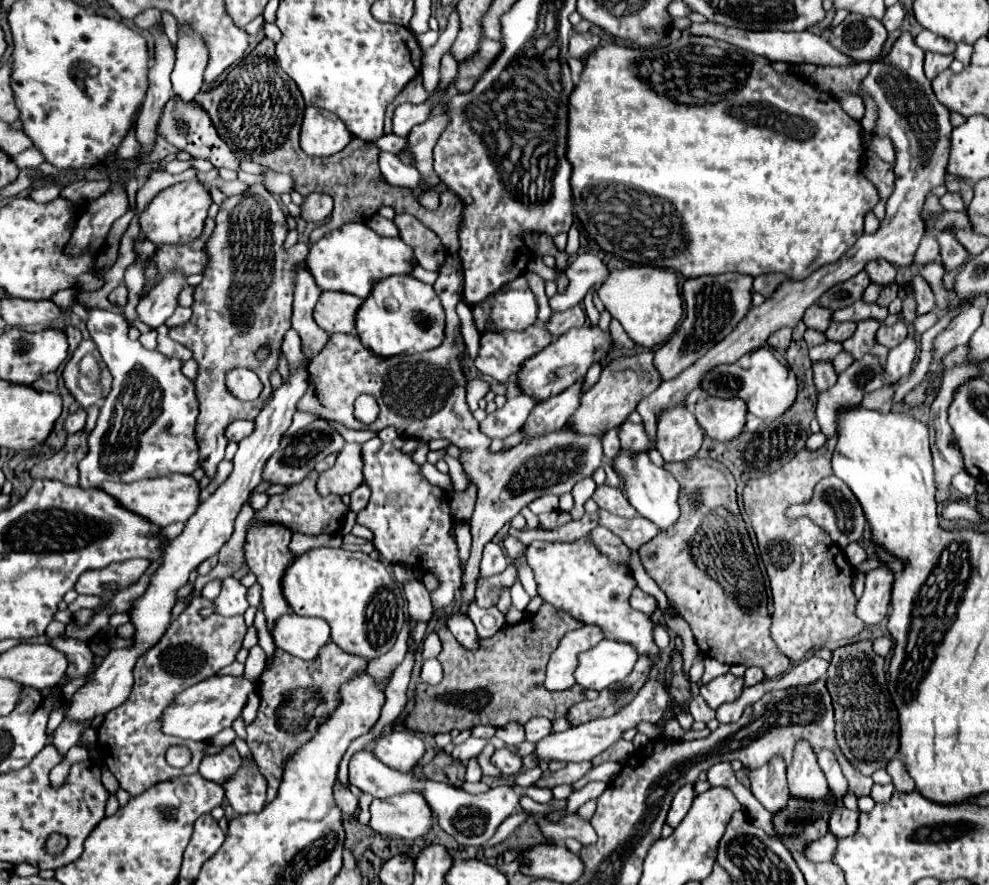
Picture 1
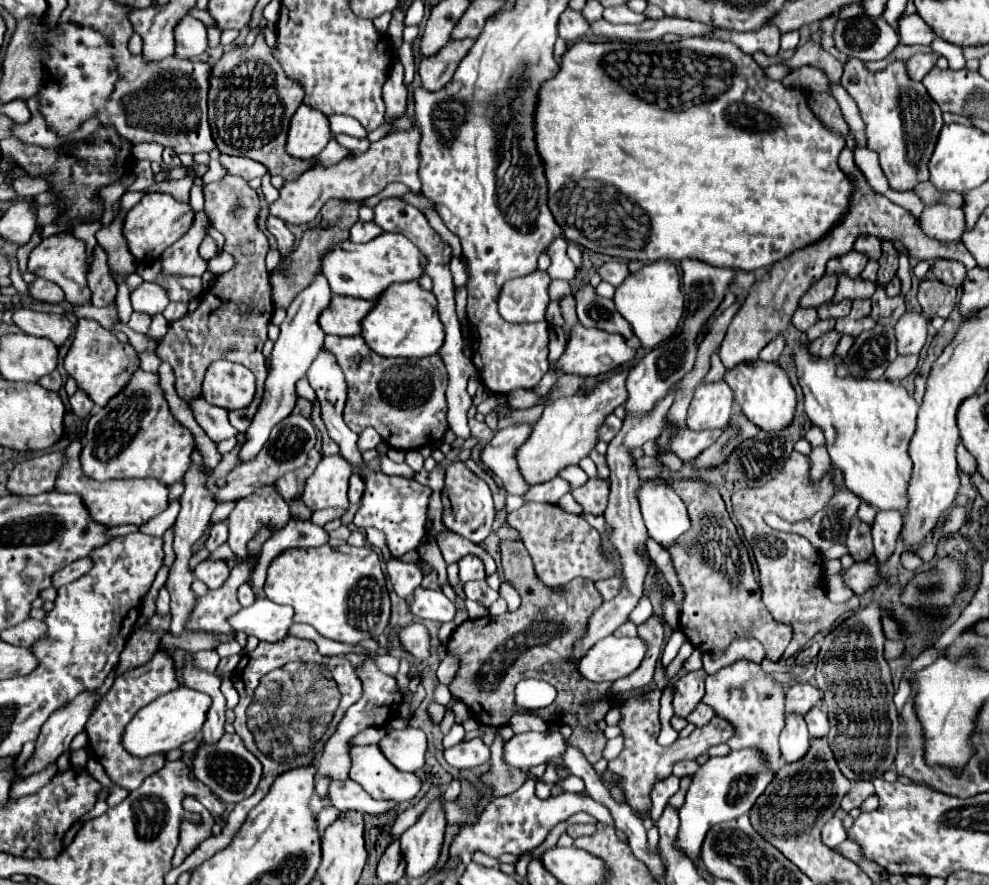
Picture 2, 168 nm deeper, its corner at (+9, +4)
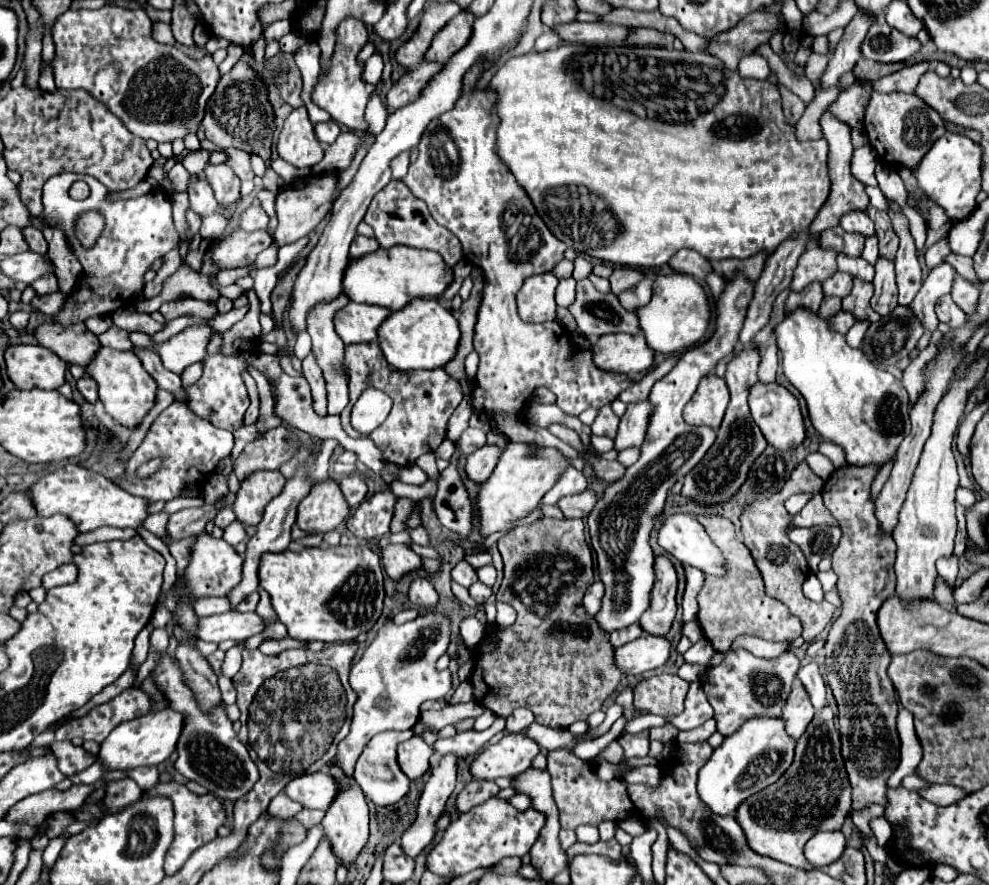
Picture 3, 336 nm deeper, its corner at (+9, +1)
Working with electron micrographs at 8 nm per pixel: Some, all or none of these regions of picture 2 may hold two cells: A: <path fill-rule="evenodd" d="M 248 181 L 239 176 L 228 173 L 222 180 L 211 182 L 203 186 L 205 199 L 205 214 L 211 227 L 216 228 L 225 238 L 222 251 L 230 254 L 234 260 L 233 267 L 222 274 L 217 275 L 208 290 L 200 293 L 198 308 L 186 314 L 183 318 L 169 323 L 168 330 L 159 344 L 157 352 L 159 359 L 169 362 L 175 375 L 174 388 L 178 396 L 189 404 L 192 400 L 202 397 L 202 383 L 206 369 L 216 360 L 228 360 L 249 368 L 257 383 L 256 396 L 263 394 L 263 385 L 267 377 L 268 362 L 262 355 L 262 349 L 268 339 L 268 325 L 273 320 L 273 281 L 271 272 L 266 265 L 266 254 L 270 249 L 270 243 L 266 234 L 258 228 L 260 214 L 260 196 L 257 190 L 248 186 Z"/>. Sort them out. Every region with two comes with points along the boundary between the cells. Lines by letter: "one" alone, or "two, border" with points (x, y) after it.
A: one

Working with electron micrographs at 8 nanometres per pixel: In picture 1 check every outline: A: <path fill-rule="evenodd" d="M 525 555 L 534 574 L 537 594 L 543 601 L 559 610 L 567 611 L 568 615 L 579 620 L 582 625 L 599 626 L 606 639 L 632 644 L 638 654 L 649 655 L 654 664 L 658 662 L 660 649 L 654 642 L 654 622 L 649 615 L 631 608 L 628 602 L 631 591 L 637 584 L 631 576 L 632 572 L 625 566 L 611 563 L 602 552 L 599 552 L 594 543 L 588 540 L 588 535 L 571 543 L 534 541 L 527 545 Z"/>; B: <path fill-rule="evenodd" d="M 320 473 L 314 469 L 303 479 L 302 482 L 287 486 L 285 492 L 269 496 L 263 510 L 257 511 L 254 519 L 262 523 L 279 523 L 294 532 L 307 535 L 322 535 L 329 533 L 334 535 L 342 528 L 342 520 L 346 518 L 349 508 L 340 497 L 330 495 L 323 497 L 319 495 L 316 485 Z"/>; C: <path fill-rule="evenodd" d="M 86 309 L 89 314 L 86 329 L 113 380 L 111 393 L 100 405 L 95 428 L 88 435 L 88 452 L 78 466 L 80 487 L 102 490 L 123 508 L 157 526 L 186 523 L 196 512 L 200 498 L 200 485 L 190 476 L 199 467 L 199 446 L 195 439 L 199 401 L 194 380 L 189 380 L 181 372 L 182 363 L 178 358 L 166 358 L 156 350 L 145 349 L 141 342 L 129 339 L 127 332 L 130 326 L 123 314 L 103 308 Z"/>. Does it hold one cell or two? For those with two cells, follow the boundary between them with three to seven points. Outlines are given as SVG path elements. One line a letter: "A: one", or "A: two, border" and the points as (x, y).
A: one
B: one
C: two, border (189, 474), (171, 472), (159, 477), (142, 478), (130, 482), (106, 480), (98, 487)

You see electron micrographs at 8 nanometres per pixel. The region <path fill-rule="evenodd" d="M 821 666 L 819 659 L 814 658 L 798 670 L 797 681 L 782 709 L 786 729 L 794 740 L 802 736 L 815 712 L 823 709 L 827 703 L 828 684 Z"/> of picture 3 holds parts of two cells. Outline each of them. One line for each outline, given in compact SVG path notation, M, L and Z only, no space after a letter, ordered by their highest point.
M818 658L812 659L811 663L804 665L798 670L797 681L803 683L806 692L810 694L810 701L815 712L820 711L827 703L827 681L823 676L822 664Z
M796 681L786 700L781 716L786 723L786 729L794 740L799 739L810 721L814 718L815 710L803 683Z

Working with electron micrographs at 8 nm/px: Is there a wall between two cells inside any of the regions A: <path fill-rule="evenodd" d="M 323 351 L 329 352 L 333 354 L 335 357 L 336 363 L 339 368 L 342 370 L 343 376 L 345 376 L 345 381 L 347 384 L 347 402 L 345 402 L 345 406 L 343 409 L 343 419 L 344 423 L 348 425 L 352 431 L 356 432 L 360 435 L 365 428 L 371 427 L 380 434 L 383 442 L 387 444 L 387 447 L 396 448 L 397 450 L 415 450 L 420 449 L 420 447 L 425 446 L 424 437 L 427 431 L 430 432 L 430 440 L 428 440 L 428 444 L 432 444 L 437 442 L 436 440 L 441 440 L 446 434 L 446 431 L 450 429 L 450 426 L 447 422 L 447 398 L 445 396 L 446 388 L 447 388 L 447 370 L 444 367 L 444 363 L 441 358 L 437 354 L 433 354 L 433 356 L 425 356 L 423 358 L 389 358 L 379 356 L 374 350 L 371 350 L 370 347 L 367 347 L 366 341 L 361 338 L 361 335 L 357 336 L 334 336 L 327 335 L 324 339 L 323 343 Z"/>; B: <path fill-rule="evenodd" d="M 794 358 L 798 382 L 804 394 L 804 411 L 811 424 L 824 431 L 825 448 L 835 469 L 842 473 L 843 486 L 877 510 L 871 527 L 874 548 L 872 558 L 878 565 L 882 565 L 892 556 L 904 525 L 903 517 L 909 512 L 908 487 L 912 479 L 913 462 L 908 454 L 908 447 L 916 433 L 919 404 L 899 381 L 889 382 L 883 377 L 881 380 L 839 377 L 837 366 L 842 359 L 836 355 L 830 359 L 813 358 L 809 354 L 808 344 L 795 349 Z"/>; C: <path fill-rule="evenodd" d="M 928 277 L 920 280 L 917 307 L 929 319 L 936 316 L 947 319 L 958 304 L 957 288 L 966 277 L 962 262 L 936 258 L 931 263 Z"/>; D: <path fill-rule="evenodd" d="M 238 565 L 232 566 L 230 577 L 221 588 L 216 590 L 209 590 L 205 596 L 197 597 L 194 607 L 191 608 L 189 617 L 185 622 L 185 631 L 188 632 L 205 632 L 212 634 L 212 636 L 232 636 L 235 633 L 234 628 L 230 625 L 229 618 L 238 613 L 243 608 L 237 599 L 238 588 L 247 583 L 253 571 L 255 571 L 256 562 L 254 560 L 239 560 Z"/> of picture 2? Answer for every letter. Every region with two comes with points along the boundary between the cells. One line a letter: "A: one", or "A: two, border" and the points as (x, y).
A: one
B: two, border (877, 511), (895, 510), (903, 516)
C: two, border (928, 276), (930, 275), (943, 283), (955, 287)
D: one

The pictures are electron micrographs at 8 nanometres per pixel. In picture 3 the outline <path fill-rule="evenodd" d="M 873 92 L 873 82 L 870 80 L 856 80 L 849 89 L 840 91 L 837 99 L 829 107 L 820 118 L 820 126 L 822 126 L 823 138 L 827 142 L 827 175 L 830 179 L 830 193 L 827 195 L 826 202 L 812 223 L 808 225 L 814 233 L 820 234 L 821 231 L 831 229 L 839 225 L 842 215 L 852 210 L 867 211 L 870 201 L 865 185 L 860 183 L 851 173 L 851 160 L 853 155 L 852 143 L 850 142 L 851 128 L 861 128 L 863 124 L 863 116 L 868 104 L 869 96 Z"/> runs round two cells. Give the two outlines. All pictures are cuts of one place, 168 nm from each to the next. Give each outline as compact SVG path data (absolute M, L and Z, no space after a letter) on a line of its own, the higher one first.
M856 80L849 89L840 91L837 99L827 110L833 112L833 115L849 124L851 128L861 128L871 92L873 92L873 82Z
M826 110L822 114L819 123L822 126L823 138L827 142L827 175L830 179L830 193L827 195L826 202L817 211L815 219L808 225L809 229L812 229L817 234L839 225L839 220L846 212L852 210L867 211L870 206L868 194L866 194L866 190L864 189L865 185L860 183L851 173L851 160L854 149L850 142L851 127L833 115L833 112L830 110Z

